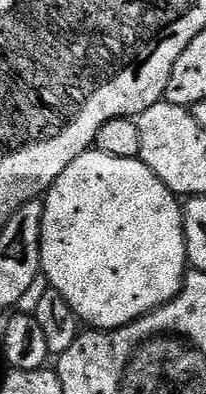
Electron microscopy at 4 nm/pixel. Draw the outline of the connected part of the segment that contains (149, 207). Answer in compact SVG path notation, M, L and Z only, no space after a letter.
M90 150L75 158L63 174L53 183L48 192L44 193L43 226L41 227L41 271L49 287L53 288L63 298L67 298L67 306L75 310L78 321L82 325L93 330L108 330L110 328L122 328L139 318L143 318L148 312L154 312L159 306L171 302L179 294L182 282L187 275L187 246L185 245L185 231L183 230L183 204L173 191L159 178L155 178L153 171L142 160L131 158L111 158L111 154L103 154L96 150Z

